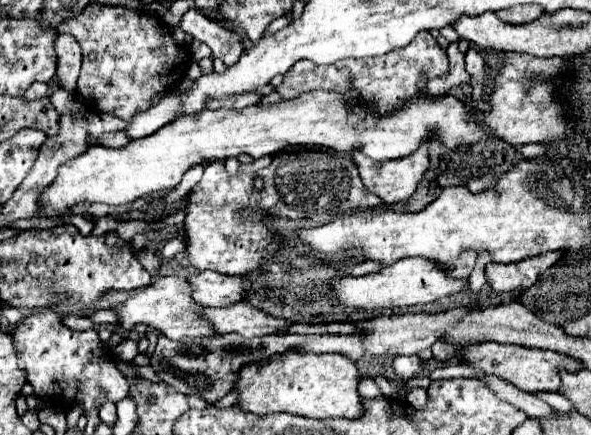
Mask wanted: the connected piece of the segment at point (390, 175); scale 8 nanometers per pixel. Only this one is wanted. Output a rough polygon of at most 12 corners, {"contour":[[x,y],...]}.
{"contour":[[428,143],[382,165],[352,155],[366,189],[406,201],[428,169]]}

